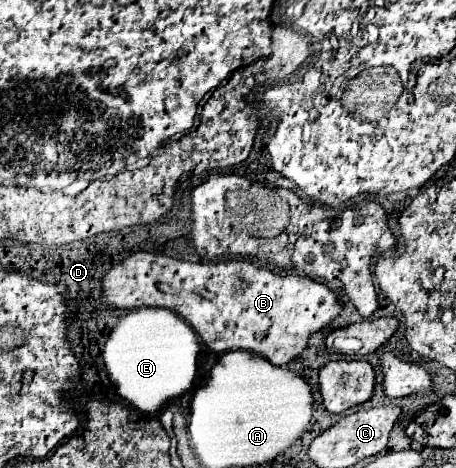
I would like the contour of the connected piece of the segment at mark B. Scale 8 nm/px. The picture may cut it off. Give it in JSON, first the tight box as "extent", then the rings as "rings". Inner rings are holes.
{"extent":[102,251,342,365],"rings":[[[140,251],[114,265],[104,275],[102,285],[102,301],[108,305],[118,309],[170,309],[198,333],[210,351],[248,349],[276,365],[296,359],[308,347],[308,339],[328,329],[342,311],[338,297],[326,285],[308,277],[280,277],[248,261],[190,263]]]}

